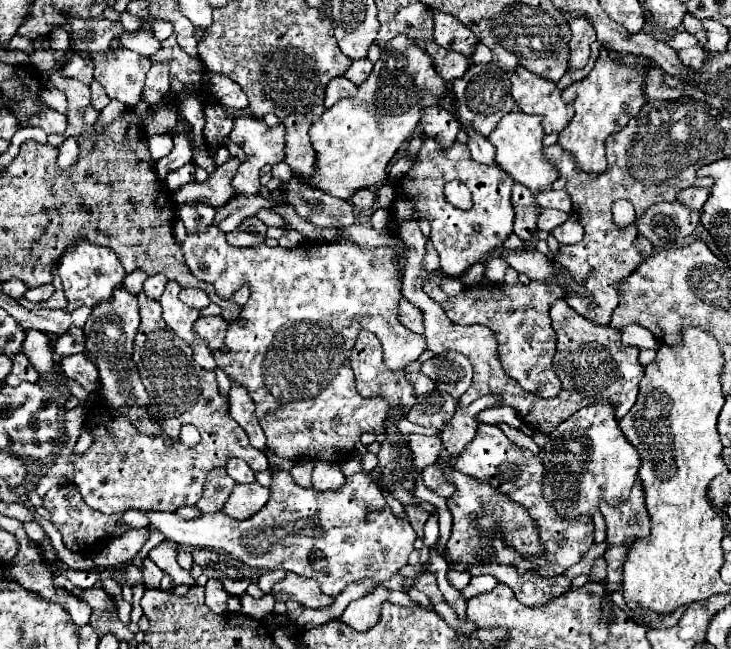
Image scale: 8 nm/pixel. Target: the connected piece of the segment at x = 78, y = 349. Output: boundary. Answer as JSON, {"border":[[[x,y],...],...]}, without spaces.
{"border":[[[71,328],[69,332],[57,336],[55,352],[61,354],[61,356],[85,352],[85,336],[83,336],[83,330],[81,328]]]}

